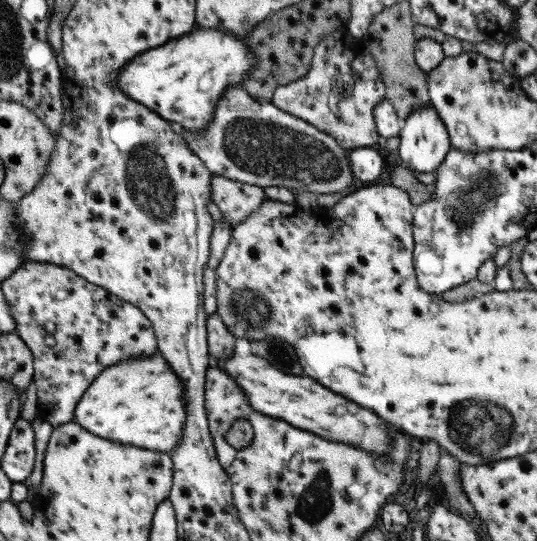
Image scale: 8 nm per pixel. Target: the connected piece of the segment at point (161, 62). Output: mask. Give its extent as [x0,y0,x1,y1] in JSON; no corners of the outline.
[115,25,251,133]

